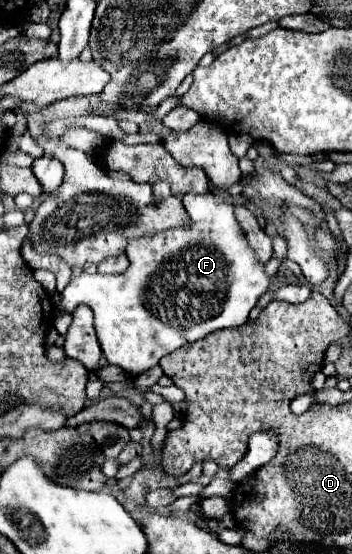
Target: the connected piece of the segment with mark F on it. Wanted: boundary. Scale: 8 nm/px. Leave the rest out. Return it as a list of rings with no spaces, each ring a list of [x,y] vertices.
[[[187,193],[183,197],[183,205],[191,217],[191,225],[129,241],[127,257],[131,265],[125,273],[101,275],[83,271],[73,277],[61,293],[59,305],[67,313],[73,313],[75,307],[83,303],[93,309],[97,321],[97,337],[107,361],[133,377],[155,367],[167,353],[173,353],[175,349],[193,343],[211,331],[243,325],[249,317],[249,311],[257,305],[257,299],[269,289],[271,283],[271,277],[265,273],[265,265],[259,263],[247,243],[243,229],[233,215],[231,203],[213,193]]]

